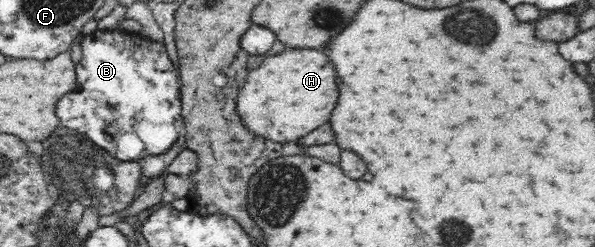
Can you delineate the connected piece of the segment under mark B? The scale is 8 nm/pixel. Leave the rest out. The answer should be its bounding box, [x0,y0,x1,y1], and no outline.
[56,29,185,161]

